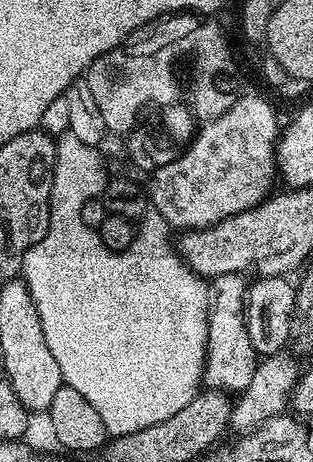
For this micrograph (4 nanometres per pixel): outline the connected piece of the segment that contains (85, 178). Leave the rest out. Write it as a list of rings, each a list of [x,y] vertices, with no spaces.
[[[66,131],[56,137],[57,153],[55,154],[55,166],[53,167],[53,181],[51,182],[51,194],[49,195],[49,225],[47,230],[43,234],[43,238],[39,238],[39,242],[35,242],[35,246],[31,246],[31,250],[27,250],[27,254],[23,258],[21,263],[20,275],[23,277],[25,284],[29,287],[29,293],[31,298],[35,302],[35,306],[39,310],[39,322],[43,326],[43,338],[47,338],[47,346],[51,349],[51,355],[55,357],[55,362],[59,366],[59,374],[62,381],[68,387],[79,390],[79,394],[83,394],[83,398],[87,398],[87,402],[91,402],[91,406],[95,406],[96,412],[99,413],[99,418],[103,418],[103,426],[106,433],[110,437],[116,438],[118,436],[126,436],[127,434],[135,434],[135,430],[143,430],[147,426],[155,426],[155,422],[163,422],[163,418],[171,418],[171,414],[176,414],[178,410],[183,410],[183,406],[187,406],[187,402],[191,402],[197,396],[199,389],[203,384],[203,377],[205,375],[205,351],[207,350],[207,322],[209,321],[209,289],[210,285],[207,283],[206,277],[195,274],[189,267],[187,267],[181,260],[181,255],[176,250],[174,237],[171,235],[171,229],[167,221],[164,220],[159,213],[150,211],[148,215],[144,217],[136,225],[135,235],[133,241],[126,249],[121,252],[113,252],[108,249],[107,246],[101,241],[101,233],[98,229],[87,226],[87,222],[83,222],[83,206],[88,200],[98,199],[102,195],[103,189],[107,183],[107,175],[105,176],[105,160],[101,157],[102,149],[100,147],[93,147],[91,145],[84,145],[82,139],[77,138],[75,134],[70,131]]]

